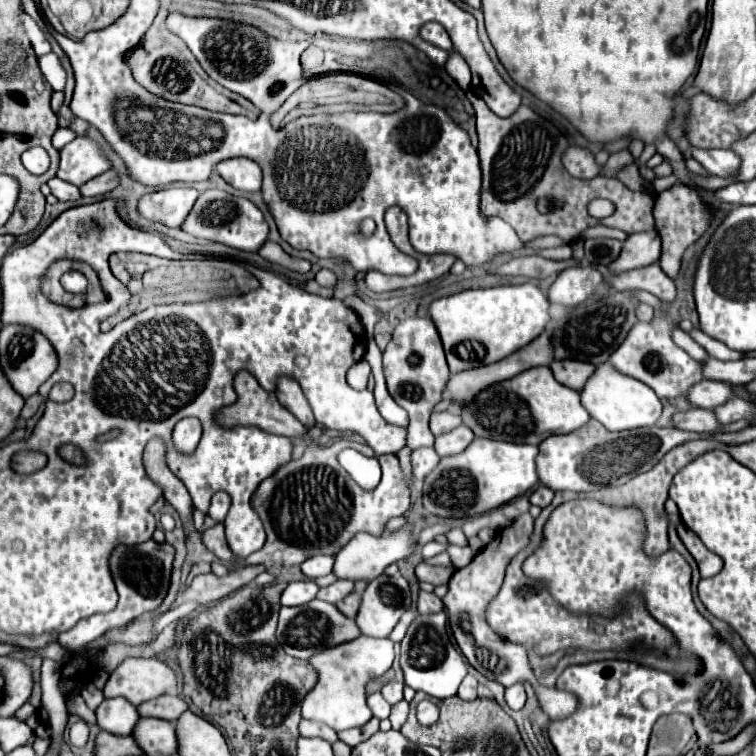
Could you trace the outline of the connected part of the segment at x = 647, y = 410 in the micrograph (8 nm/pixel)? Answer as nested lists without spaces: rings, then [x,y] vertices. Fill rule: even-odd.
[[[601,363],[595,371],[597,373],[587,381],[587,385],[581,391],[581,403],[593,419],[597,419],[609,431],[625,431],[657,425],[663,405],[649,385],[633,377],[625,377],[623,373],[615,371],[615,367],[611,367],[609,363]]]

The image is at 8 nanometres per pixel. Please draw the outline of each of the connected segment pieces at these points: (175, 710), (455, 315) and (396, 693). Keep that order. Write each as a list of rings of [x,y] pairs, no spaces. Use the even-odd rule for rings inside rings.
[[[163,695],[161,699],[153,699],[147,701],[143,705],[137,707],[141,717],[157,717],[157,719],[165,719],[165,721],[177,721],[181,717],[181,713],[185,713],[189,707],[185,703],[185,699],[177,697],[177,695]]]
[[[533,283],[461,291],[433,301],[429,311],[441,335],[451,371],[501,361],[539,337],[549,323],[547,295]],[[461,349],[465,349],[465,353],[461,353]]]
[[[387,683],[383,689],[381,689],[381,693],[383,693],[383,697],[393,705],[393,703],[397,703],[397,701],[401,701],[403,699],[403,683]]]

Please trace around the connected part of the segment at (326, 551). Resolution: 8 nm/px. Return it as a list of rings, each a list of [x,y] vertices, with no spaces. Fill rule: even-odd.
[[[341,439],[331,447],[307,443],[303,457],[285,463],[257,487],[251,505],[261,517],[267,533],[267,541],[261,551],[249,555],[247,559],[235,559],[221,523],[203,533],[203,543],[207,549],[229,565],[299,565],[313,555],[335,555],[359,531],[381,535],[391,517],[405,515],[409,509],[409,491],[403,487],[399,461],[395,455],[381,455],[381,483],[373,491],[363,491],[337,463],[337,453],[345,447],[355,447],[363,455],[373,457],[371,447],[347,439]]]

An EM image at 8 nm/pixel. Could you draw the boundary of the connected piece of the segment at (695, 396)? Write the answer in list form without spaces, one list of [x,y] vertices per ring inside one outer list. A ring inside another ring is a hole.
[[[703,379],[695,385],[695,389],[691,389],[689,401],[695,407],[703,407],[703,409],[715,409],[723,403],[727,403],[733,397],[733,387],[723,383],[723,381],[709,381]]]

